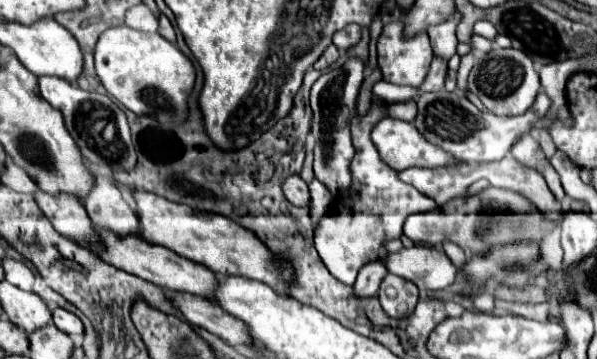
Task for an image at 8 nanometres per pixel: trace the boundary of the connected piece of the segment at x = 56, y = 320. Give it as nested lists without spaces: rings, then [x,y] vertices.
[[[55,308],[55,310],[53,310],[53,324],[55,324],[59,330],[67,332],[67,334],[83,334],[83,324],[81,324],[81,320],[79,320],[75,314],[71,314],[71,312],[63,310],[63,308]]]

